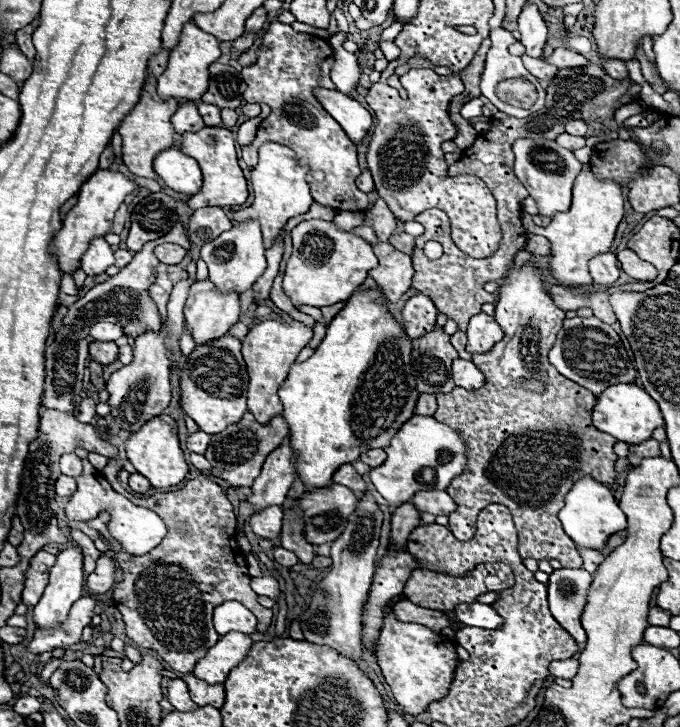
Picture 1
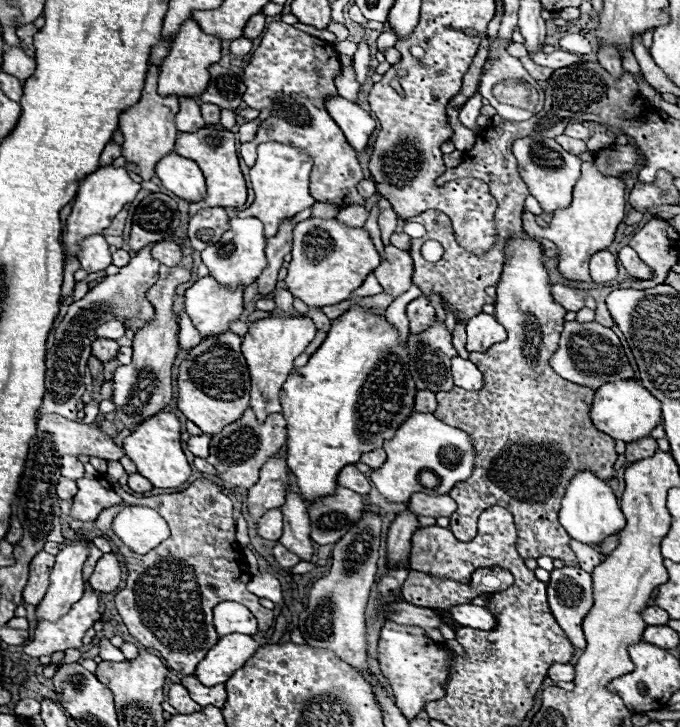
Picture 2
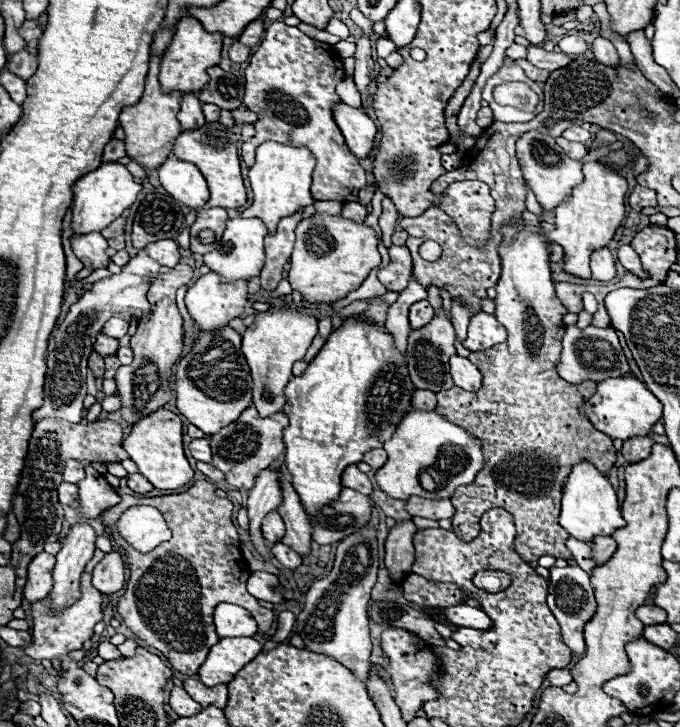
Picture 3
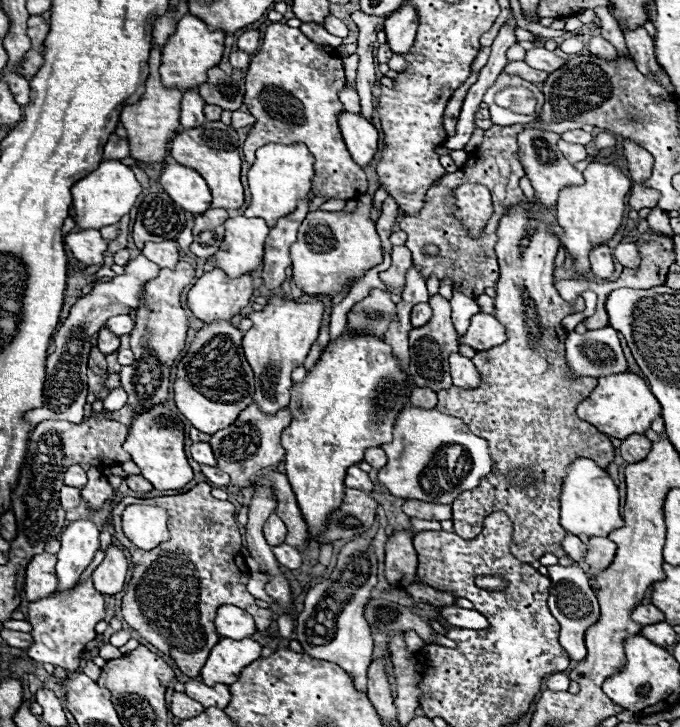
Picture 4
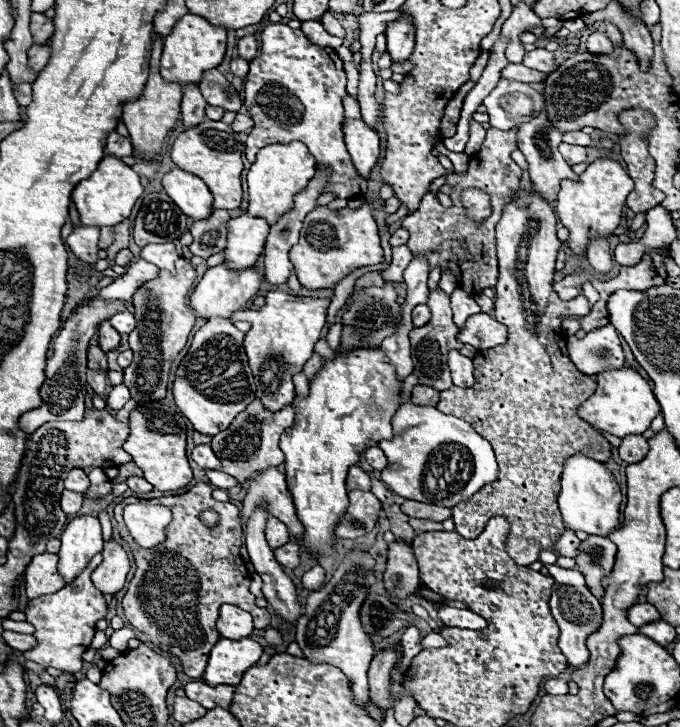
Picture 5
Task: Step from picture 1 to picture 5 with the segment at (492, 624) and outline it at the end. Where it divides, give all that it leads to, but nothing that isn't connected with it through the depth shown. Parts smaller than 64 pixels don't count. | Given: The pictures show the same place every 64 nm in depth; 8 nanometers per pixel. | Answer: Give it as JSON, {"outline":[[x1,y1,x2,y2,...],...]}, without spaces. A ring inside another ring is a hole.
{"outline":[[442,606,438,610,440,620,444,622,444,626,450,628,468,628,468,630,484,630,486,628,486,620,482,616,478,616,472,610,462,610,462,608,452,608,452,606]]}

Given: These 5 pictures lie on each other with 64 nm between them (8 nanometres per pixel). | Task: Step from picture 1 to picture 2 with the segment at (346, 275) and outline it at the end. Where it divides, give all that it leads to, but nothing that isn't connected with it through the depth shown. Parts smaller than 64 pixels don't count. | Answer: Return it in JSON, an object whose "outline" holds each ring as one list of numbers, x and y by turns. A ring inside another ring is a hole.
{"outline":[[308,218,294,228,292,260,288,276,284,278,290,294,308,306,322,308,348,300,350,294,366,280,366,276,380,264,378,252,362,228,350,228,340,222]]}

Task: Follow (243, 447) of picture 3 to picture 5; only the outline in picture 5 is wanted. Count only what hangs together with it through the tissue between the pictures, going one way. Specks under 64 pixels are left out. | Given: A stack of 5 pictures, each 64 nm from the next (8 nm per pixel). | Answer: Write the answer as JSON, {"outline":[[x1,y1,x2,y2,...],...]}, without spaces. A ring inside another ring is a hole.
{"outline":[[254,400,248,404,248,408,244,412,240,412,234,422,220,434,212,436,212,450,216,452,216,456,222,462,222,472,230,474,236,478,238,484,246,482,248,476,252,472,258,470,266,470,272,466,278,466,284,462,284,454,278,446,280,434,290,428,294,424,294,408,286,406,278,412,268,412,264,410,260,400]]}

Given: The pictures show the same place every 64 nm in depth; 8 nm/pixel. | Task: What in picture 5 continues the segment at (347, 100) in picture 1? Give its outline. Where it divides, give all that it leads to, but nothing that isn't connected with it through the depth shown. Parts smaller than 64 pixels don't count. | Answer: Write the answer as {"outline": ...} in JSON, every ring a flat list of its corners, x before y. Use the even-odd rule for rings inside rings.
{"outline":[[344,118,342,130,344,130,344,140,346,140,346,146,348,146,348,152,352,156,356,170,364,178,368,178,380,154,380,138,376,130,368,128,364,120,354,120,354,118]]}

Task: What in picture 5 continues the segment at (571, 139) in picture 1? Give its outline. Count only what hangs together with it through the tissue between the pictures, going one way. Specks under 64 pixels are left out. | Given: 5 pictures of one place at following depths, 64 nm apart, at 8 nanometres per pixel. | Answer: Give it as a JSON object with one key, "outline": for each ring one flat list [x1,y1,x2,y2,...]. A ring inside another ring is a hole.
{"outline":[[562,142,562,144,560,144,560,152,562,152,564,160,566,160,570,166,580,164,580,162,586,160,586,148,584,148,584,146,574,146,574,144]]}

